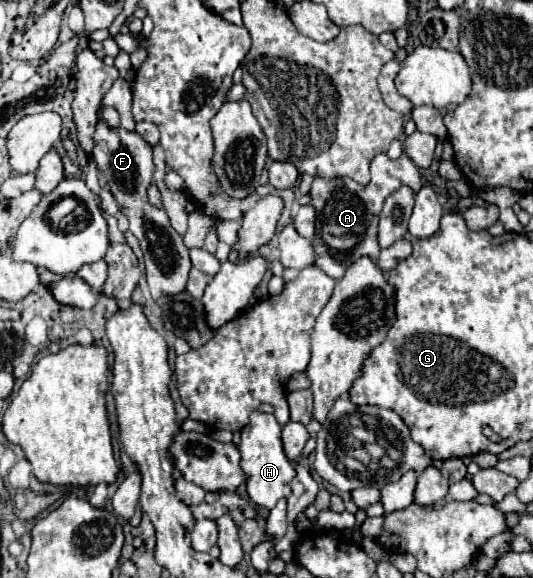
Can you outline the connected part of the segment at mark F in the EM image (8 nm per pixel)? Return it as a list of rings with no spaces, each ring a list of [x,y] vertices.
[[[98,119],[92,157],[98,163],[98,169],[102,169],[110,185],[110,191],[118,199],[120,207],[128,213],[130,231],[140,241],[140,247],[144,251],[144,267],[146,267],[146,279],[148,279],[152,299],[158,299],[162,295],[174,297],[182,293],[186,289],[186,281],[190,273],[188,249],[182,243],[182,237],[172,229],[170,219],[166,217],[166,211],[152,207],[146,197],[146,191],[152,183],[152,173],[154,173],[152,147],[146,145],[146,141],[142,141],[142,137],[138,137],[136,131],[126,131],[124,127],[110,127],[106,119]]]

